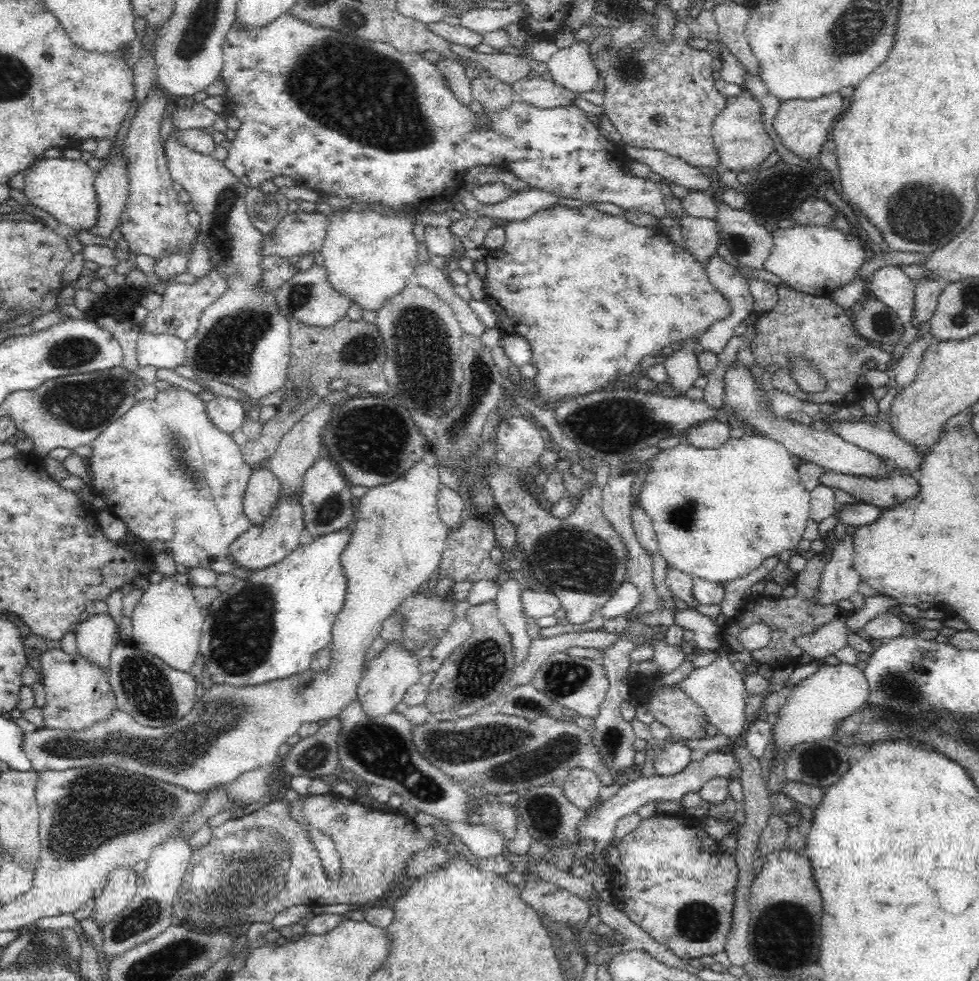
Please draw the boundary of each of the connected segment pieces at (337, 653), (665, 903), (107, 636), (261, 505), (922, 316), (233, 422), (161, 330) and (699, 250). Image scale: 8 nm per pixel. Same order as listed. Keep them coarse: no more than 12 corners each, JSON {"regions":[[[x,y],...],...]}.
{"regions":[[[418,460],[360,499],[331,661],[213,684],[165,727],[36,729],[36,772],[115,766],[207,794],[357,696],[449,536]],[[686,818],[617,845],[609,889],[678,958],[724,952],[739,869]],[[110,613],[78,624],[77,652],[108,674],[119,624]],[[252,465],[243,497],[252,525],[265,524],[281,496],[269,467]],[[921,279],[914,282],[912,326],[934,316],[944,284]],[[215,396],[205,403],[212,424],[230,435],[242,426],[243,403]],[[216,267],[170,283],[140,331],[190,340],[208,305],[228,289]],[[675,218],[702,267],[721,240],[714,218]]]}

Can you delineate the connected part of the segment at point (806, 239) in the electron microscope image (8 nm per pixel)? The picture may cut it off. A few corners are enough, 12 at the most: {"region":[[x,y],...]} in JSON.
{"region":[[778,228],[764,266],[796,292],[829,297],[856,278],[854,231]]}

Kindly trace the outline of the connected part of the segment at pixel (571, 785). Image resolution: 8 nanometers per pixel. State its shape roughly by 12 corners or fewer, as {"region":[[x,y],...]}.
{"region":[[572,768],[561,782],[564,796],[585,813],[600,796],[599,777]]}

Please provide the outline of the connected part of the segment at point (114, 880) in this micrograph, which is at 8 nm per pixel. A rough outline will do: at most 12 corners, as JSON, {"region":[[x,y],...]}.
{"region":[[114,868],[94,897],[100,929],[134,898],[138,875]]}

